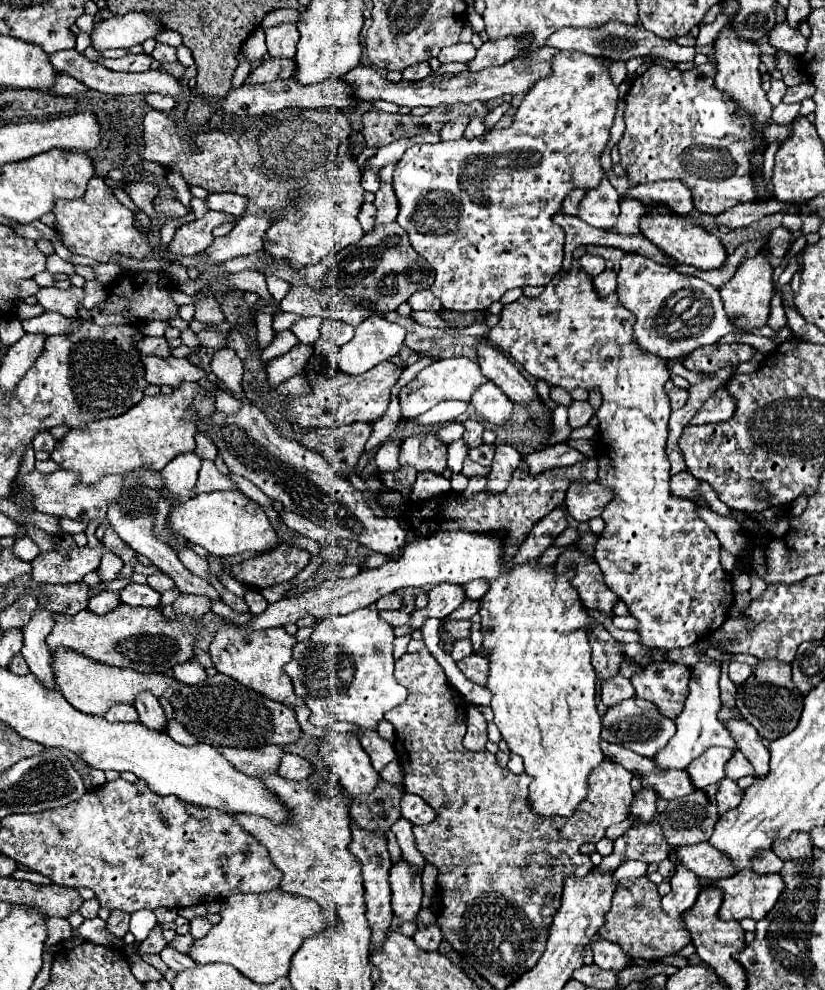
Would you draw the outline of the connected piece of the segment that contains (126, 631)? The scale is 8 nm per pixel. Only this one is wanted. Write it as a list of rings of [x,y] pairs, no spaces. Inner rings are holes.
[[[120,603],[114,611],[98,617],[88,609],[74,617],[56,615],[56,625],[48,635],[48,647],[54,651],[64,645],[90,659],[96,659],[114,667],[128,667],[140,673],[164,673],[174,665],[190,661],[194,657],[194,641],[204,629],[202,617],[178,615],[176,619],[164,619],[160,609],[154,607],[130,607]]]

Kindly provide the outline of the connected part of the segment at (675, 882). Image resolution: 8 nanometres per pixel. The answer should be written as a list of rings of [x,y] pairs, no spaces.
[[[674,853],[670,859],[676,863],[676,875],[670,879],[672,891],[662,897],[662,909],[674,919],[682,919],[684,913],[696,903],[696,897],[700,893],[700,879],[684,865],[680,865]]]

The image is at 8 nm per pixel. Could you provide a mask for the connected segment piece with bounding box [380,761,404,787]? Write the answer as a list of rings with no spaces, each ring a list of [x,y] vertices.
[[[398,761],[388,763],[388,767],[386,767],[386,769],[384,769],[384,773],[380,773],[380,775],[382,775],[382,779],[384,779],[384,781],[388,781],[388,779],[390,779],[392,783],[396,781],[396,783],[400,783],[400,787],[402,787],[402,779],[404,779],[402,775],[404,775],[404,773],[402,773],[402,767],[400,767],[400,763],[398,763]]]

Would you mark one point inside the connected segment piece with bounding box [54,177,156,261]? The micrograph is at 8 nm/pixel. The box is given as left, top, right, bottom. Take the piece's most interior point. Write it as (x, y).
(98, 225)

